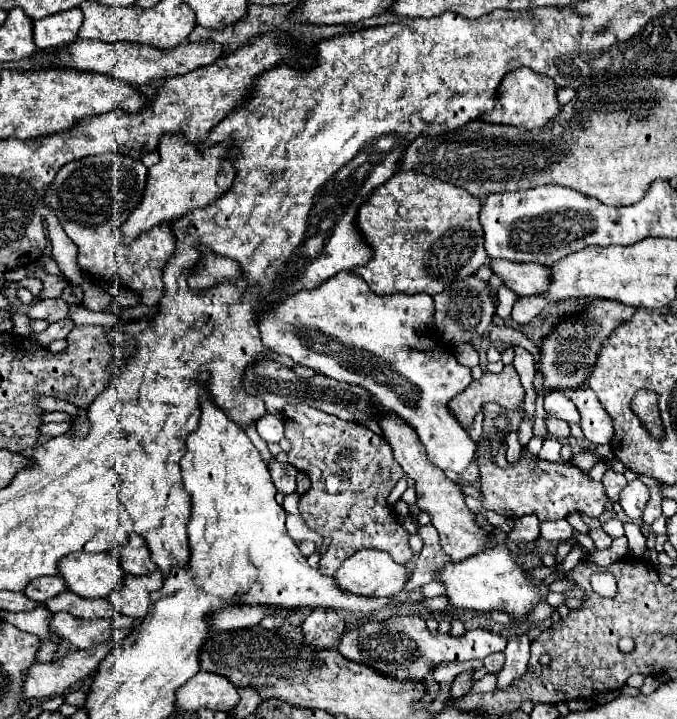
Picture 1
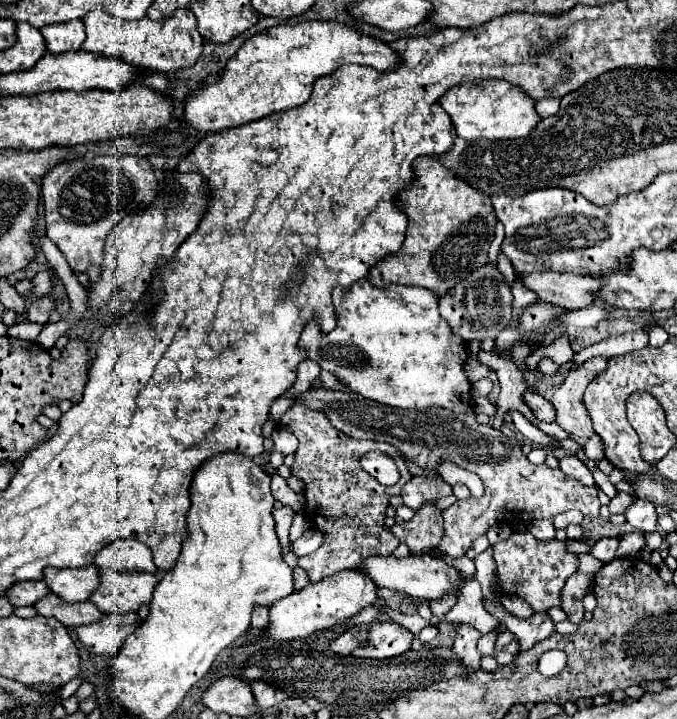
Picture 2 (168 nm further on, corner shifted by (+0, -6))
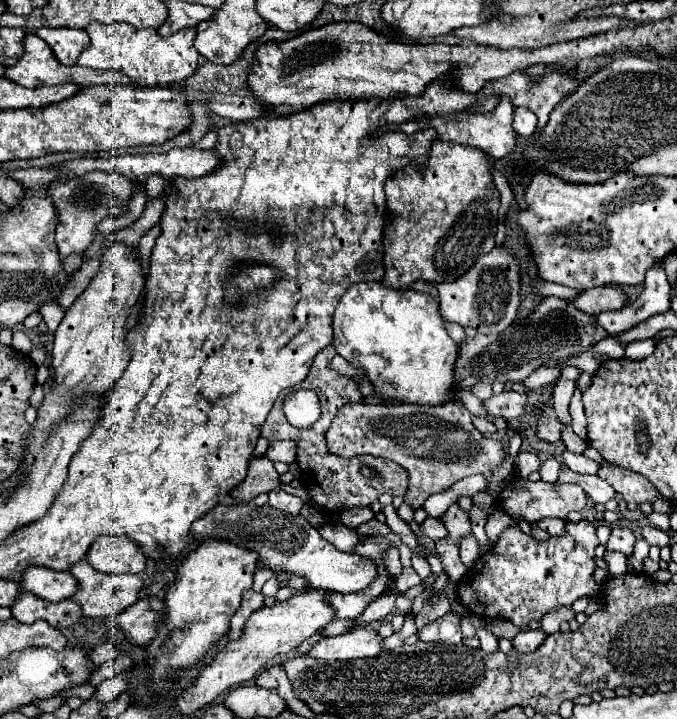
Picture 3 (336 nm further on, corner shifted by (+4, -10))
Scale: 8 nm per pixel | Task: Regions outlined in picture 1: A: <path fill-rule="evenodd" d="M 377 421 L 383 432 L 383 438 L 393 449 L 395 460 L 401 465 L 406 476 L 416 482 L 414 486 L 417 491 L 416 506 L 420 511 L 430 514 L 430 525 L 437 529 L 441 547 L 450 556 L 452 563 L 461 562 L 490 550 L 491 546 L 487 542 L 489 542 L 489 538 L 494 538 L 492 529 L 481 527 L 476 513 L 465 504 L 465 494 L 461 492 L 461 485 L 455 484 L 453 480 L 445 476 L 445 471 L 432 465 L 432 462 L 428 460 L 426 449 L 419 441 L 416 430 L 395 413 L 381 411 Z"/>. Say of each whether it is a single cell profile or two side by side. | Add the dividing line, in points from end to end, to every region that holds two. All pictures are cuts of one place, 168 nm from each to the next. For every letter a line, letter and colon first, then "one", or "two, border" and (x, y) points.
A: one

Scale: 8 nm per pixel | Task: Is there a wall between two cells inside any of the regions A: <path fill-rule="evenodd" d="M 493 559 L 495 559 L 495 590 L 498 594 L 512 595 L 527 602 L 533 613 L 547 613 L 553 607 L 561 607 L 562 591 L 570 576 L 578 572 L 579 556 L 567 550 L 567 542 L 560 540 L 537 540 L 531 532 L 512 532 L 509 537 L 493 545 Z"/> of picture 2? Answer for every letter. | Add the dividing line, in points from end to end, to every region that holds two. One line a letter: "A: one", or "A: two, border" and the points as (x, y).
A: one

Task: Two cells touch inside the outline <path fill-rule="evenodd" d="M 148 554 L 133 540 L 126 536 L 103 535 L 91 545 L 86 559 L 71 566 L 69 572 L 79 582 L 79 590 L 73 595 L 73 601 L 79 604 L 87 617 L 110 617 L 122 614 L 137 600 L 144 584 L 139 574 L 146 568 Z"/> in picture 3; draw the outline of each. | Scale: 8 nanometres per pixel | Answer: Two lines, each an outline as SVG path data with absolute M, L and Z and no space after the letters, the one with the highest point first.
M103 535L91 545L86 561L101 573L139 575L146 568L148 554L126 536Z
M86 559L71 566L68 570L79 582L79 590L73 595L73 601L79 604L83 614L87 617L110 617L113 618L122 614L124 610L130 608L137 600L140 600L140 590L144 584L135 574L110 574L101 573L95 567L89 565Z

